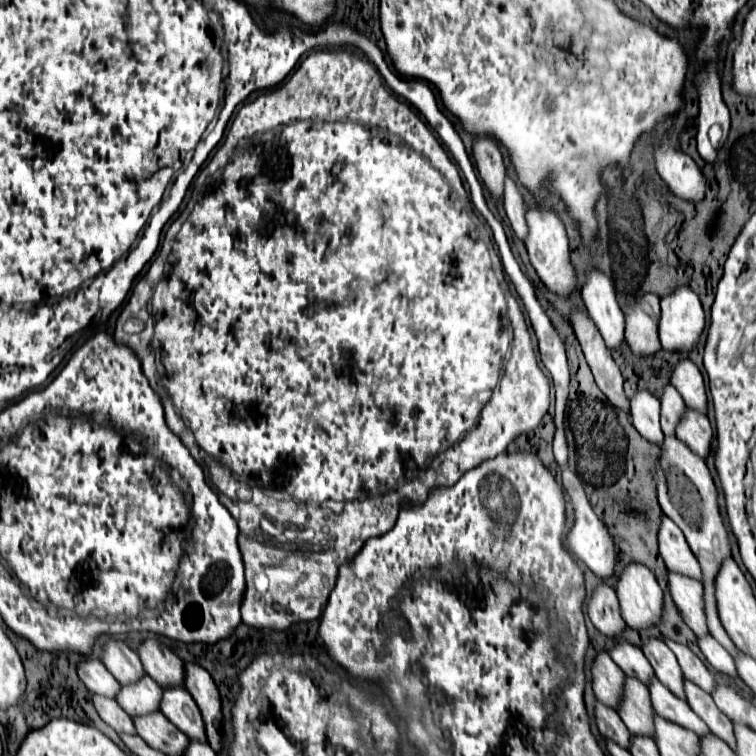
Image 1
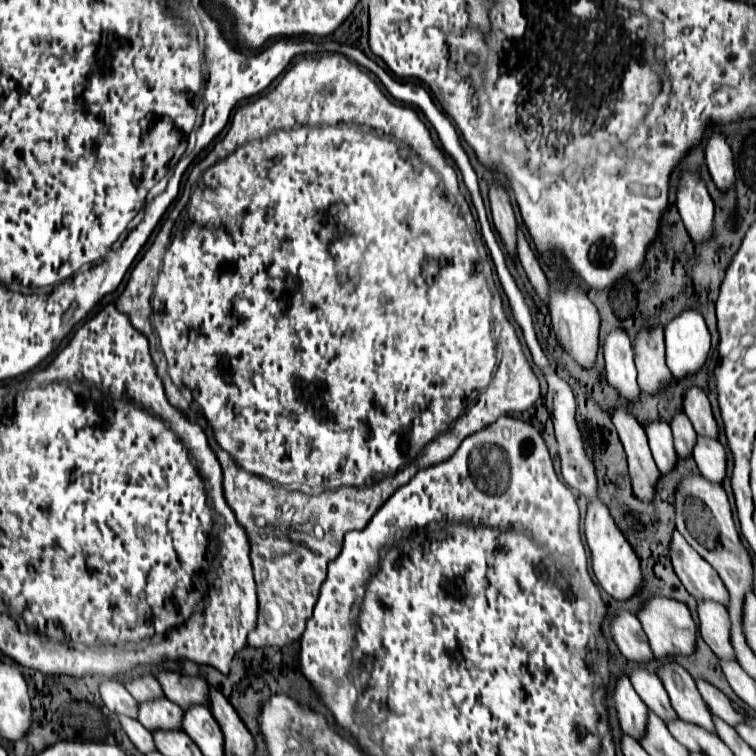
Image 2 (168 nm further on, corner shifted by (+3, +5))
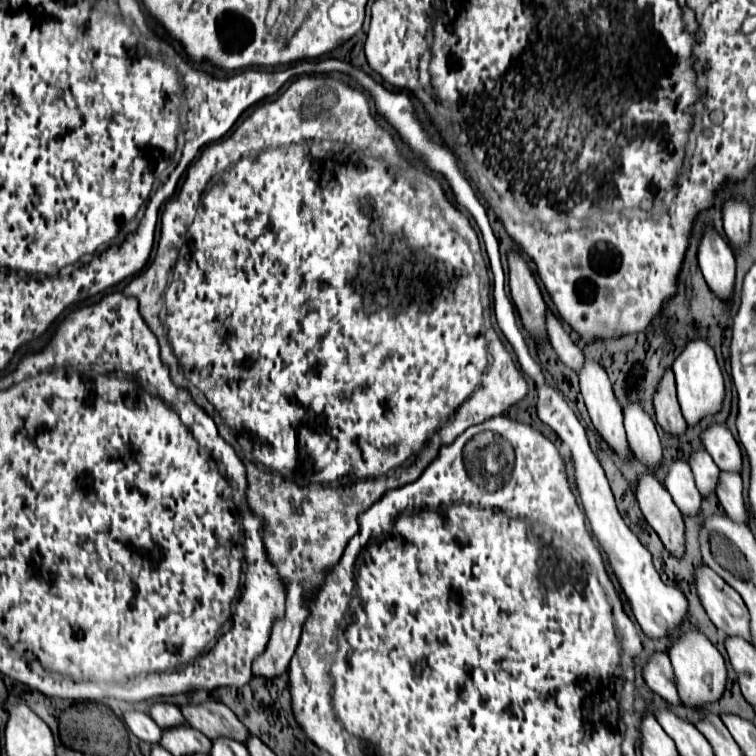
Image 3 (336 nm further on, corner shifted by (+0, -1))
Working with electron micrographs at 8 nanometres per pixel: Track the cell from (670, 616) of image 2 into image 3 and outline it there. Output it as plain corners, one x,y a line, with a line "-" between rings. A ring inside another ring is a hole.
682,632
672,648
670,648
670,662
674,666
674,674
678,680
678,690
684,706
700,708
702,704
718,702
726,692
728,670
722,654
712,646
712,642
702,632

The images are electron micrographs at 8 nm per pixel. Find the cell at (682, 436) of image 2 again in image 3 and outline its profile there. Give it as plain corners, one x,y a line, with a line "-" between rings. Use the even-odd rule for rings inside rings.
698,450
690,456
690,468
696,478
696,486
704,498
714,494
718,484
718,466
712,462
712,456
706,454
706,450

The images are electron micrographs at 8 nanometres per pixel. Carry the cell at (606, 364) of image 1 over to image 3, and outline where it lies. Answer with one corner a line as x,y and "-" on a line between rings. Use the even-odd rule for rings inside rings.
646,472
636,490
636,500
646,522
656,530
664,548
674,556
682,558
686,552
686,532
684,532
684,516
678,506
672,502
668,490
658,482
652,472

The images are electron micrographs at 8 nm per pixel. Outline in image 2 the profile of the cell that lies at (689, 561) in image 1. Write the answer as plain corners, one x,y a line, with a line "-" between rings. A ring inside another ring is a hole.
675,530
671,536
671,548
669,548
673,572
679,576
681,584
687,588
687,592
701,600
717,600
719,604
725,604
725,586
721,584
717,572
683,540
683,536

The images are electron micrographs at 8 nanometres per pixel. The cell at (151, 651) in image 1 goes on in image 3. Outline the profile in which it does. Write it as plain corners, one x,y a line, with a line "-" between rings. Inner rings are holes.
208,700
200,706
182,706
182,714
190,726
200,730
210,740
222,738
222,736
242,744
246,744
248,740
246,726
222,702

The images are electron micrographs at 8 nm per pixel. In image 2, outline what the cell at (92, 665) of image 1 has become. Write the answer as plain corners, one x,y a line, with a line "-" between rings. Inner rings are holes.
113,678
103,680
99,684
99,694
103,704
113,712
113,714
123,714
123,716
133,716
135,718
135,710
137,710
137,702
133,696
129,696
129,692
125,690
125,686

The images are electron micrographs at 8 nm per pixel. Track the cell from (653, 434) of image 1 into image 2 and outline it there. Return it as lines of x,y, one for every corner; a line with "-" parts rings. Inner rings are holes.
647,420
645,422
645,434
653,452
653,458
657,462
657,468
667,474
669,470
675,468
675,448
673,448
673,436
669,432
669,424
665,424
663,420

